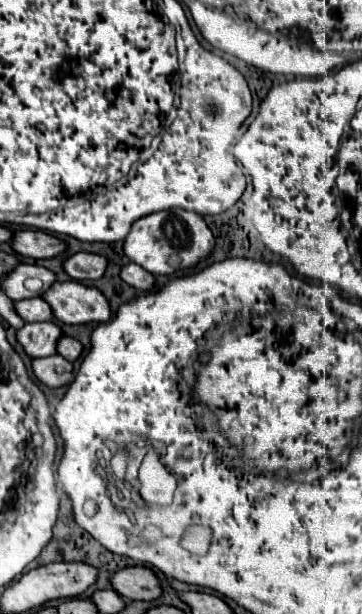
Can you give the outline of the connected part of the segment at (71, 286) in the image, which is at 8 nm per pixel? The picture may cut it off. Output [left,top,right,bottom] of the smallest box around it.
[45,280,111,324]

